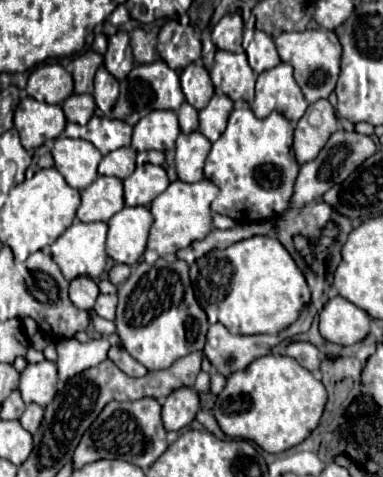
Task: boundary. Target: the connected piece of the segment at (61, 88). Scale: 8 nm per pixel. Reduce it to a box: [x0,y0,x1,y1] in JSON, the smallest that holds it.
[26,64,74,104]

